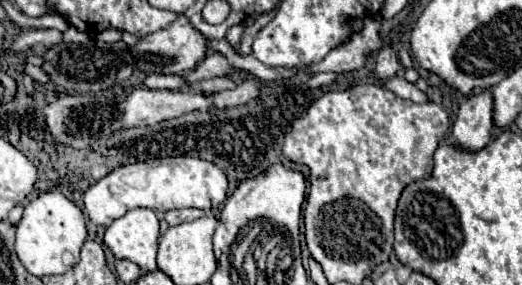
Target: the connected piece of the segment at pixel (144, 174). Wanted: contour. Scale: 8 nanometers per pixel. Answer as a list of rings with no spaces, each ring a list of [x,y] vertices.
[[[175,156],[159,158],[155,162],[119,166],[111,174],[95,182],[83,194],[83,202],[93,224],[109,226],[113,220],[121,218],[125,212],[133,208],[151,208],[157,214],[165,214],[173,208],[211,210],[225,202],[227,188],[229,188],[227,176],[217,164],[191,156]]]

